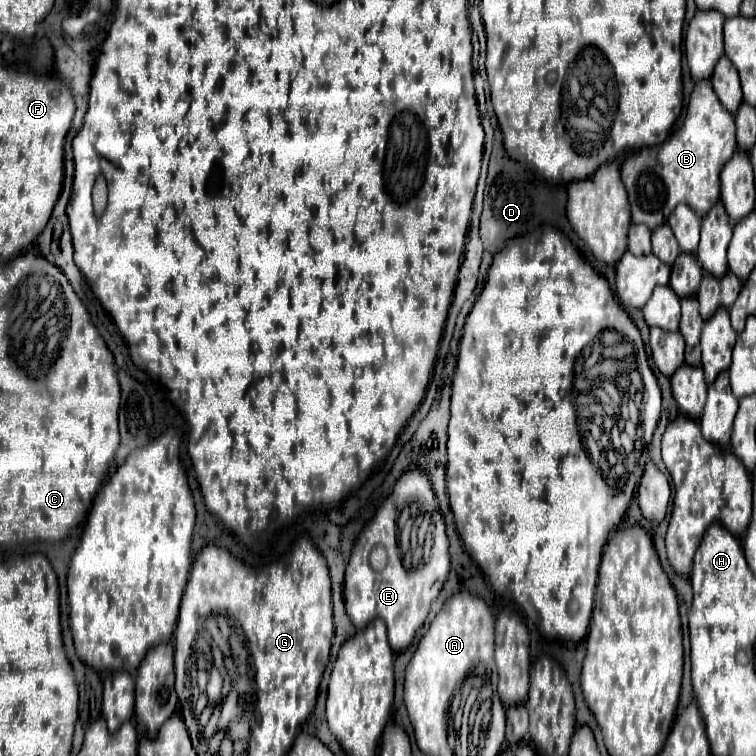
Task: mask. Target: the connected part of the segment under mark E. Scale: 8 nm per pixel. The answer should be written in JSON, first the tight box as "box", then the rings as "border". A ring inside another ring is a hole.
{"box":[343,465,451,651],"border":[[[415,465],[415,467],[411,467],[411,471],[403,473],[397,479],[393,493],[381,503],[375,517],[367,523],[367,527],[357,537],[357,543],[353,545],[351,559],[347,563],[345,585],[343,585],[347,615],[351,617],[355,627],[365,627],[365,623],[369,623],[369,619],[381,617],[387,625],[391,647],[395,651],[403,651],[413,641],[417,629],[421,629],[421,625],[425,623],[429,607],[435,601],[435,597],[439,595],[439,591],[443,589],[443,583],[445,583],[449,571],[451,571],[449,539],[447,539],[447,529],[445,529],[443,515],[439,511],[437,497],[433,493],[433,483],[431,483],[427,471],[419,465]],[[413,501],[427,503],[427,507],[431,511],[433,551],[431,551],[431,559],[427,565],[423,565],[421,569],[407,571],[403,567],[403,561],[401,561],[401,555],[397,549],[397,515],[399,515],[399,509],[403,509],[405,505],[409,505]],[[377,545],[385,547],[385,551],[387,551],[387,565],[383,571],[373,571],[369,565],[369,555],[371,555],[373,547],[377,547]]]}

